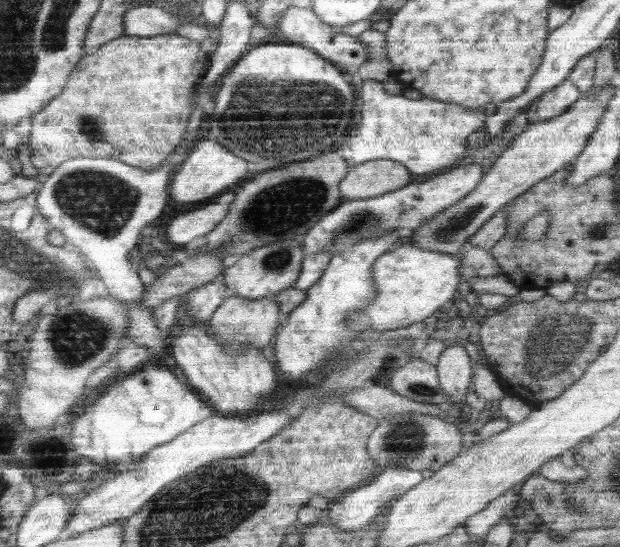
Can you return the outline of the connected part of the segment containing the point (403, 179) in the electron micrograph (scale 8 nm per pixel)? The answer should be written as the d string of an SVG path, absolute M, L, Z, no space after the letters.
M376 160L351 167L339 185L343 201L364 201L400 190L410 184L408 171L403 164L393 160Z

